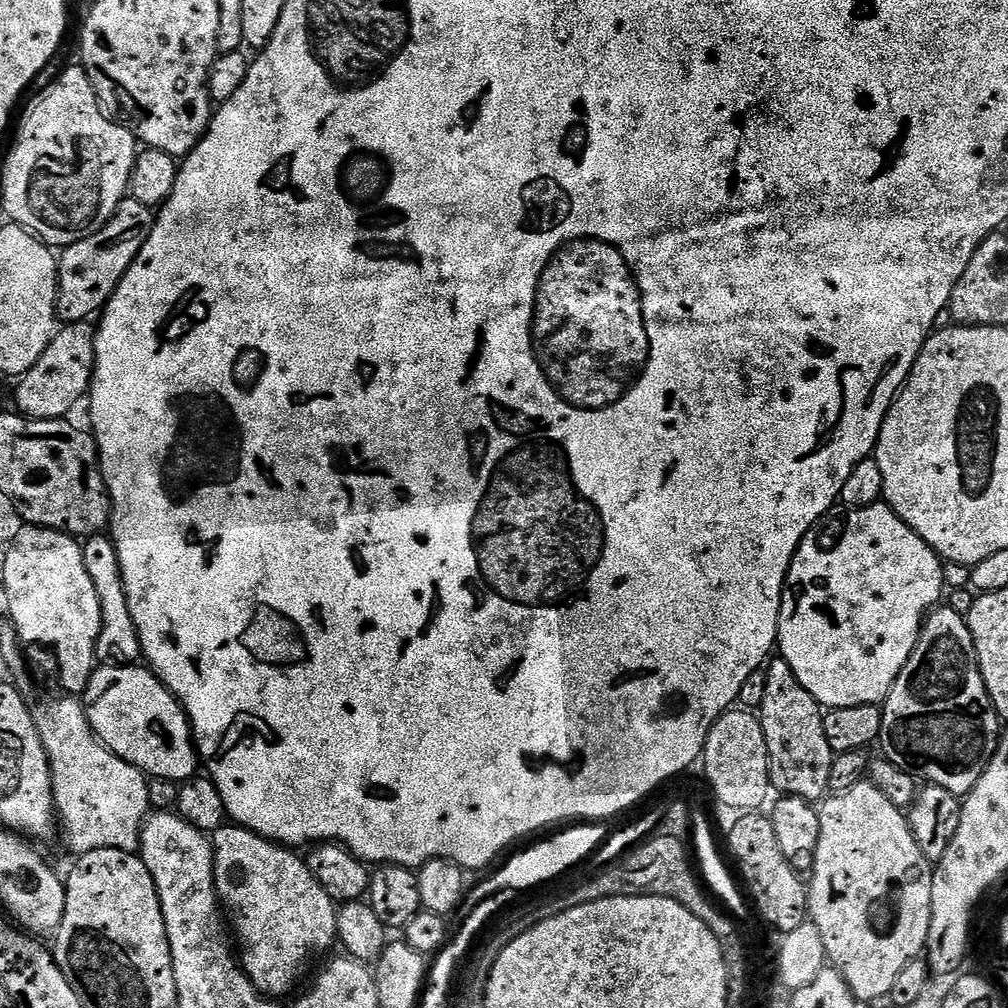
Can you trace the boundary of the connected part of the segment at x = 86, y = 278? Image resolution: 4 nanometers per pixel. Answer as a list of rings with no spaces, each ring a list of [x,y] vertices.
[[[128,198],[121,204],[116,217],[93,236],[82,238],[67,245],[59,253],[60,265],[60,299],[58,316],[68,324],[91,321],[97,314],[108,307],[108,299],[115,294],[138,258],[152,227],[156,224],[157,213],[147,208],[142,202]]]

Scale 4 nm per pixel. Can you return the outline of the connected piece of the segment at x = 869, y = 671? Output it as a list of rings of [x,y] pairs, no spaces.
[[[887,503],[845,513],[841,520],[829,519],[819,531],[808,532],[800,543],[788,572],[792,613],[781,619],[778,641],[779,655],[792,667],[796,681],[828,710],[887,701],[920,640],[926,617],[946,592],[940,557]]]

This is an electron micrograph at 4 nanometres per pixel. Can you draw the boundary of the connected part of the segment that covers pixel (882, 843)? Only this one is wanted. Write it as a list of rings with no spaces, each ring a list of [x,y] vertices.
[[[861,782],[853,786],[853,788],[843,789],[836,795],[840,796],[834,797],[835,795],[833,795],[823,801],[822,811],[820,812],[821,836],[816,848],[816,863],[810,871],[810,876],[813,878],[807,881],[808,915],[823,934],[826,955],[829,961],[846,978],[856,999],[867,1004],[872,1000],[889,997],[898,975],[901,974],[910,961],[919,959],[927,949],[930,930],[932,929],[932,895],[934,894],[932,877],[934,875],[934,864],[920,849],[920,843],[916,840],[915,833],[912,832],[912,825],[905,809],[895,805],[879,786],[871,782]]]

